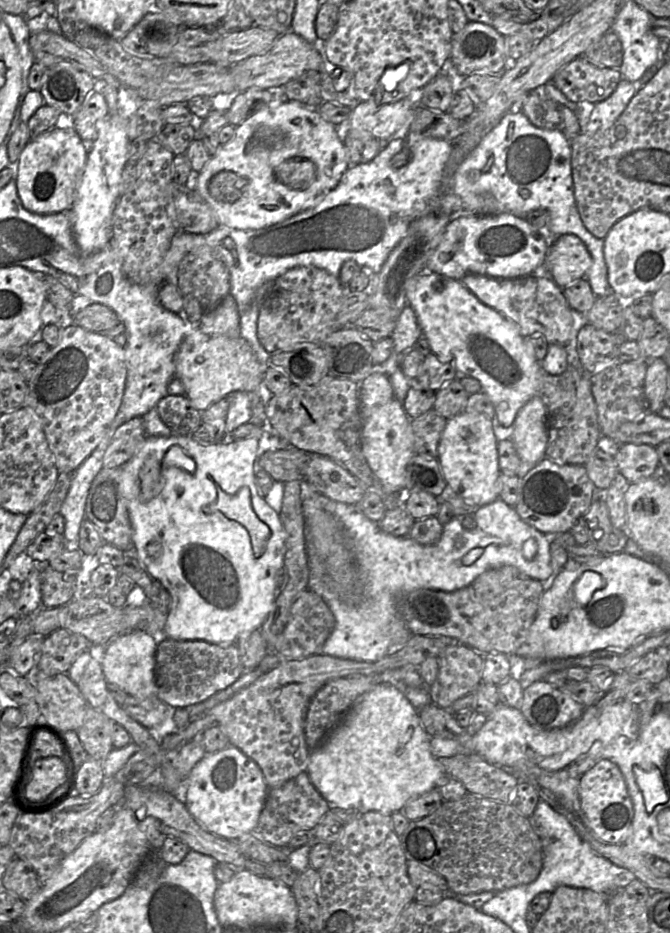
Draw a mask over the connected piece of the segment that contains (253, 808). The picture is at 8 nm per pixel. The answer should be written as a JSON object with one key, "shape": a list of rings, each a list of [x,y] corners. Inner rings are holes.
{"shape":[[[230,745],[217,753],[206,754],[189,775],[186,807],[193,818],[207,831],[227,840],[238,840],[255,831],[265,806],[269,787],[258,764],[240,749]]]}

